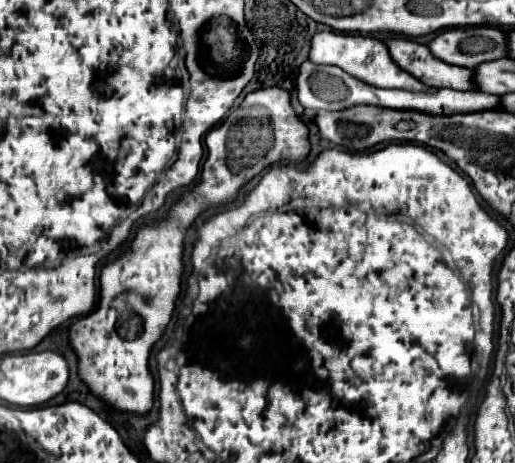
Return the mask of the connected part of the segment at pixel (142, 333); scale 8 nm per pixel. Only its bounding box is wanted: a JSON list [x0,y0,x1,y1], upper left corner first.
[70,88,310,414]

